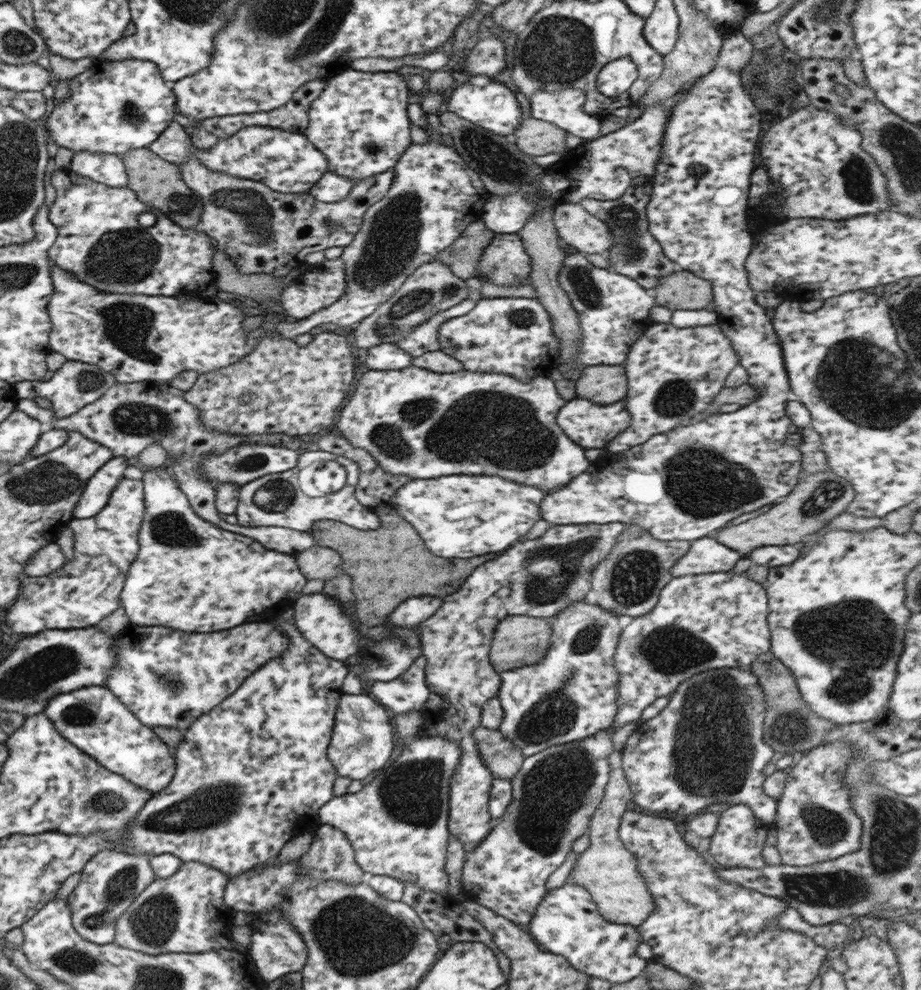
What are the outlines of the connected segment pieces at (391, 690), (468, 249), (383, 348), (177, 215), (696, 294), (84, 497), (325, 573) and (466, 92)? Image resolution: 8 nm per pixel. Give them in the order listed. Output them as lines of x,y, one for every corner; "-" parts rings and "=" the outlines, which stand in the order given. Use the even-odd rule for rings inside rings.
419,656
405,673
389,682
373,681
368,685
375,701
391,715
423,711
429,698
424,680
425,658
=
481,220
470,223
452,244
433,258
445,263
457,278
468,281
476,276
476,266
480,254
489,244
494,233
487,230
=
381,343
364,351
366,356
363,364
368,370
399,370
412,364
412,356
394,343
=
147,147
128,150
128,152
121,155
121,158
128,179
128,189
135,194
138,202
159,209
161,214
165,215
165,218
169,218
181,228
189,228
189,230
199,232
197,228
201,226
200,210
202,200
197,198
197,195
193,195
183,183
177,165
158,158
=
684,270
660,277
649,292
656,305
671,311
706,309
713,302
710,282
=
111,457
87,479
84,489
72,508
72,518
91,518
105,506
109,493
123,477
127,466
125,457
=
313,545
295,554
298,569
306,579
327,579
341,572
339,556
327,547
=
493,80
488,85
481,87
468,82
455,87
447,98
444,109
477,126
483,126
483,128
489,129
489,132
499,136
513,133
521,121
521,112
515,101
514,93
502,83

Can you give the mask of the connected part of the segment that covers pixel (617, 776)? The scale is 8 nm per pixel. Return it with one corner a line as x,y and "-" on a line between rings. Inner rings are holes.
614,751
607,757
609,778
600,803
589,818
586,835
589,846
578,855
567,883
584,886
605,922
639,926
649,917
654,907
653,897
647,890
644,878
637,872
636,858
621,844
617,829
621,815
627,810
632,794
621,770
621,753

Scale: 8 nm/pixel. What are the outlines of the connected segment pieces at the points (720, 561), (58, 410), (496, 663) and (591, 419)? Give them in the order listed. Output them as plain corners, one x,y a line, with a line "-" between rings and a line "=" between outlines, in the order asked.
707,536
690,541
687,552
671,567
672,577
730,572
741,554
=
67,361
55,370
47,381
21,380
21,382
15,382
12,387
18,399
33,399
36,396
47,398
51,403
50,409
53,411
54,418
60,419
97,400
114,383
114,376
98,366
=
506,615
494,628
488,650
488,661
498,674
511,669
537,664
549,650
550,621
523,615
=
575,398
561,406
555,415
555,422
567,438
582,449
605,448
609,441
625,430
629,424
629,413
625,410
624,399
607,405
599,405
582,398

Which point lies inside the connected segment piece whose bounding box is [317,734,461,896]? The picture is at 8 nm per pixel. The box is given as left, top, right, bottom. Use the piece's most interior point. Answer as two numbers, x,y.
396,825

